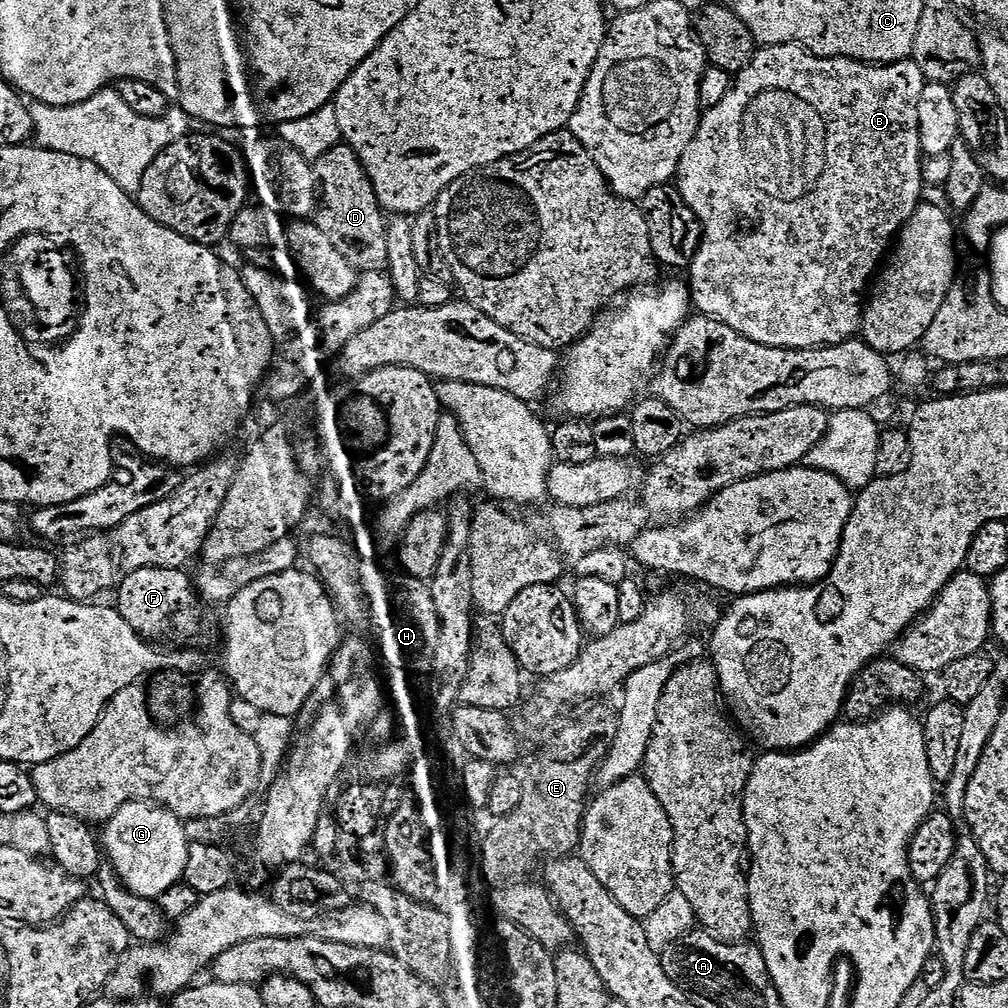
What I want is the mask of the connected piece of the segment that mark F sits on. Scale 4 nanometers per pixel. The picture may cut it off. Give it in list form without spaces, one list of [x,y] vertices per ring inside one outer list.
[[[139,568],[133,572],[123,573],[115,589],[117,592],[114,607],[145,642],[192,642],[195,636],[203,634],[206,608],[200,596],[197,595],[193,579],[186,573],[184,568]]]

